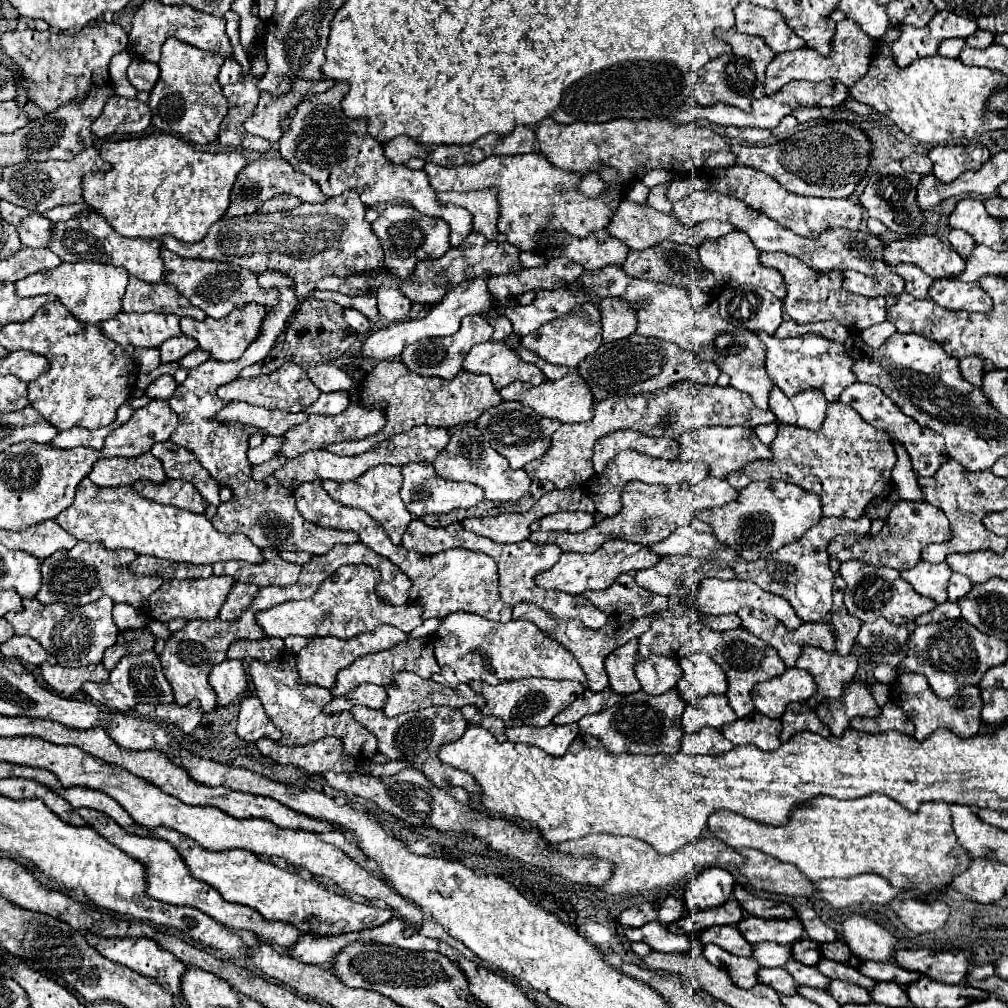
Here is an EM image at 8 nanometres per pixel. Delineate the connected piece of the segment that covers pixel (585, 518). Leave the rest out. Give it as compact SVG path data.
M571 511L571 513L553 513L547 517L541 517L529 525L531 531L571 531L579 533L595 525L595 519L591 513L585 511Z

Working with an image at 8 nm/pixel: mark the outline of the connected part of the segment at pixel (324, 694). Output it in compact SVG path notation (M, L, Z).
M285 651L281 653L275 661L263 663L259 659L253 659L249 665L251 679L257 689L257 697L263 703L265 713L269 719L281 729L281 745L307 745L311 741L317 741L321 737L333 735L343 741L343 751L355 759L371 759L377 753L377 741L375 735L363 729L349 711L327 715L323 713L323 707L333 699L328 689L315 685L301 685L297 681L297 665L295 665L295 655Z

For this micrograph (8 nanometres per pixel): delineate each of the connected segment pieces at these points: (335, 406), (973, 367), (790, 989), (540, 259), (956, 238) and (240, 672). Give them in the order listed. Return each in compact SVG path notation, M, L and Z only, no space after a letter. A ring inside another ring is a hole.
M321 393L321 397L309 405L305 411L311 413L319 413L319 415L337 415L343 409L347 409L349 405L349 395L347 393Z
M965 357L959 361L959 371L963 377L967 377L967 381L975 387L981 385L983 379L983 361L979 357Z
M759 969L759 983L771 985L781 995L797 995L797 985L785 969Z
M534 251L521 252L519 260L524 268L543 267L543 265L547 265L545 256L542 253Z
M951 229L949 235L947 235L947 239L949 239L951 247L953 247L965 261L971 257L971 251L973 251L973 247L975 247L975 241L973 241L971 235L967 235L967 233L959 231L959 229Z
M225 659L209 673L209 685L217 693L217 705L233 703L247 689L247 675L239 659Z

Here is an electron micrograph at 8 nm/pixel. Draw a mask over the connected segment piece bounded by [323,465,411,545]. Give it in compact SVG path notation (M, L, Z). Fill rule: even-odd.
M377 465L363 473L359 479L347 481L347 483L337 483L337 481L323 481L323 489L341 505L353 507L353 509L363 509L369 513L391 537L395 545L401 545L401 537L405 535L411 513L405 509L401 497L399 497L399 487L401 487L401 467L399 465Z

